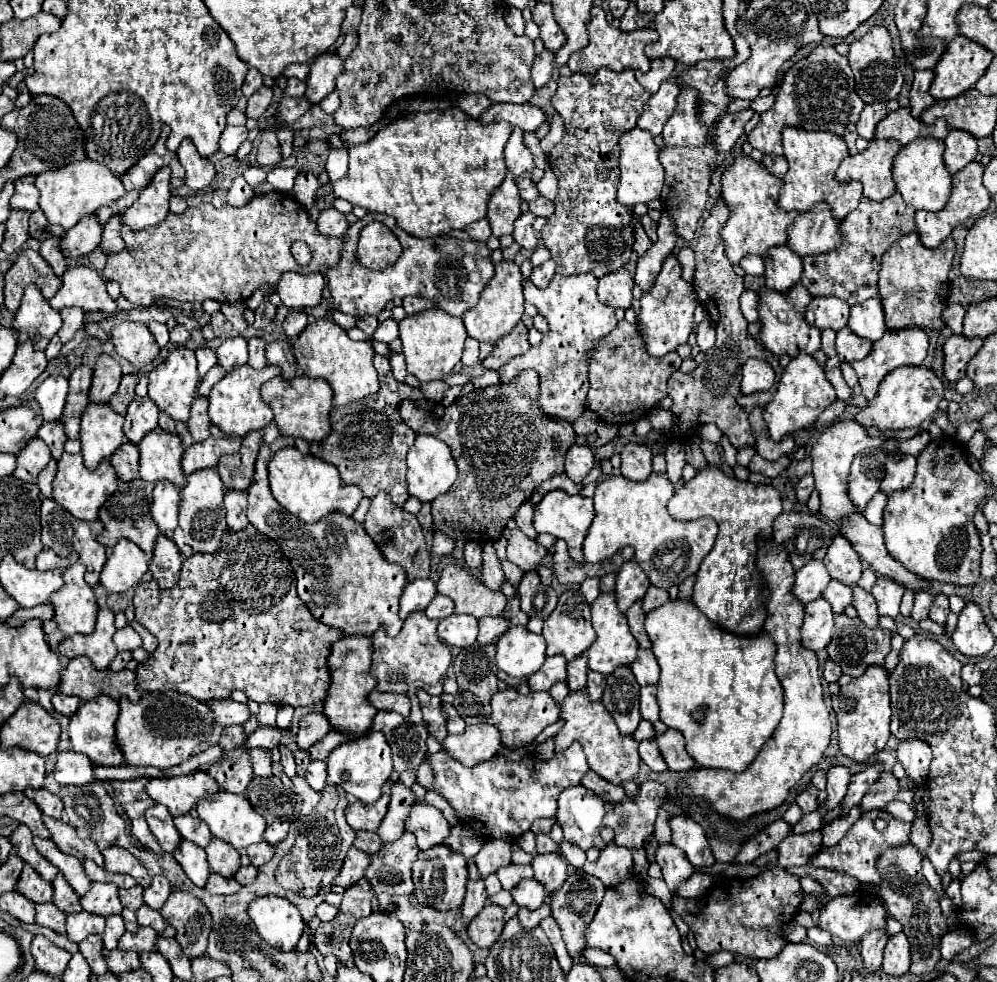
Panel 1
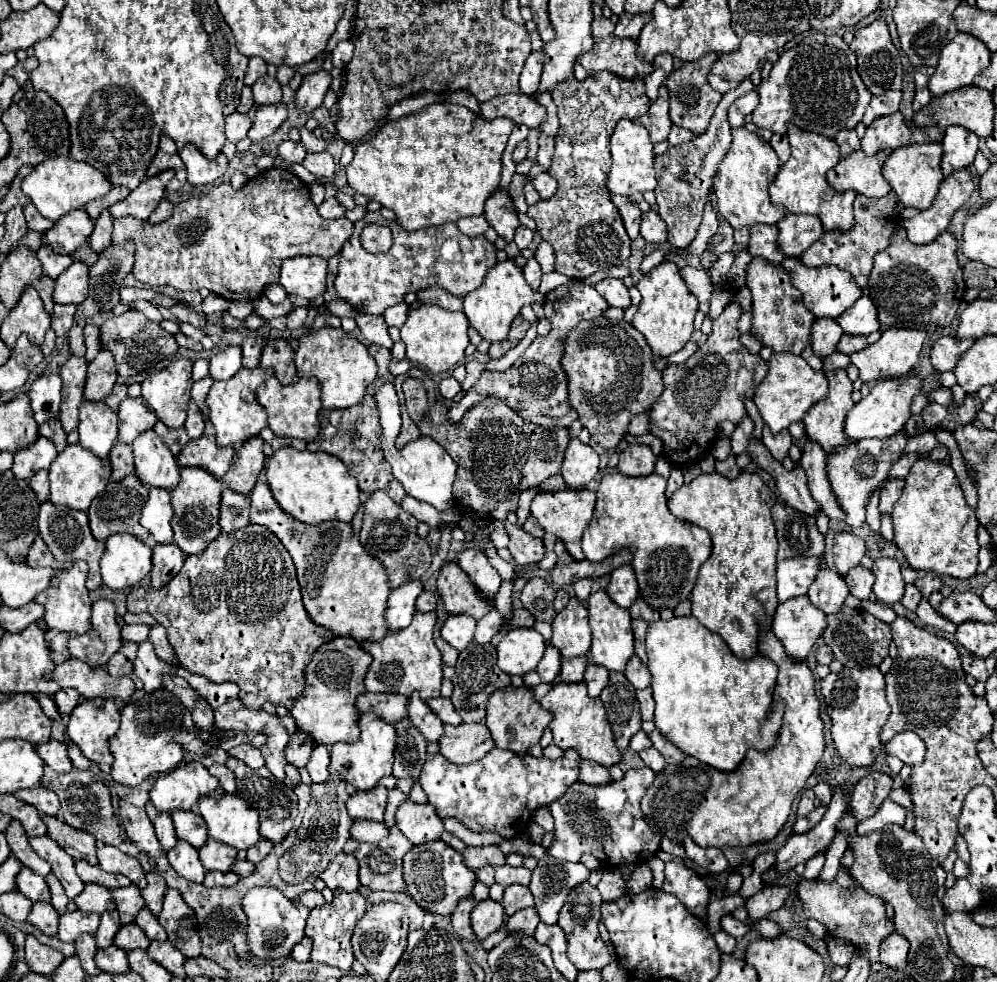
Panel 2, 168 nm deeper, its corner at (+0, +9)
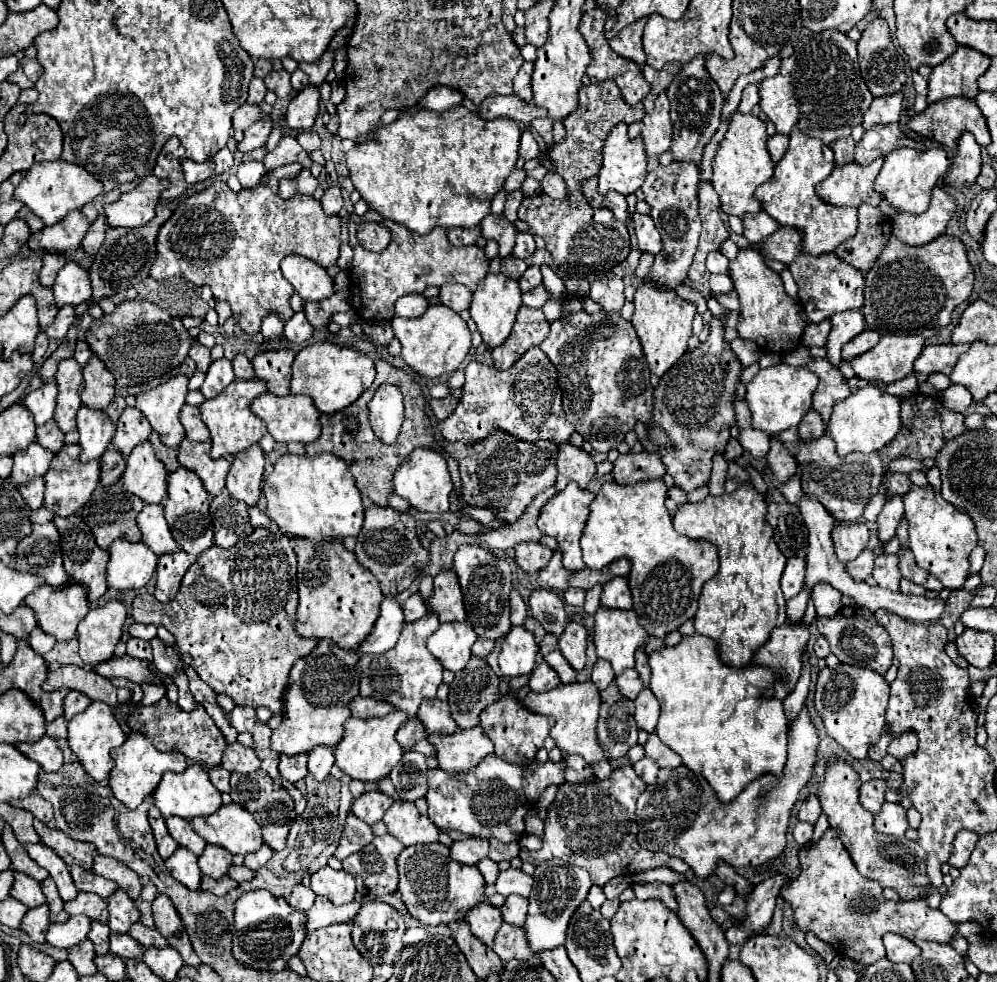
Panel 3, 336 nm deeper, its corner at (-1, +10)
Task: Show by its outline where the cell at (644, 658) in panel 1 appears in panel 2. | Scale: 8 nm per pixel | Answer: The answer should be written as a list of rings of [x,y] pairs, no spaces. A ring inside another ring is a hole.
[[[633,654],[627,662],[627,668],[625,668],[625,676],[627,680],[635,686],[635,688],[647,688],[649,682],[651,682],[651,674],[647,670],[647,666],[641,664],[641,660]]]

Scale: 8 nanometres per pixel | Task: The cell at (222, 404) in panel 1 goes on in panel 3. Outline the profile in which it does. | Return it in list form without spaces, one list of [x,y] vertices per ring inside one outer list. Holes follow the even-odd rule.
[[[258,377],[256,379],[234,379],[218,397],[206,399],[200,405],[202,421],[210,429],[210,441],[212,441],[210,455],[214,459],[234,457],[236,453],[240,453],[246,447],[258,443],[266,435],[264,421],[260,421],[260,417],[256,417],[250,409],[252,399],[258,397],[260,393],[264,393],[264,391],[266,391],[266,381],[260,381]]]

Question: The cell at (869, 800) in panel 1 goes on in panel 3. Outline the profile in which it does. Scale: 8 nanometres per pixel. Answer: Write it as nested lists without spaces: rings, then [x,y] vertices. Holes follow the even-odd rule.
[[[870,779],[870,781],[862,783],[862,787],[860,787],[860,803],[864,809],[868,809],[874,815],[880,811],[882,803],[884,803],[884,795],[886,795],[884,779]]]

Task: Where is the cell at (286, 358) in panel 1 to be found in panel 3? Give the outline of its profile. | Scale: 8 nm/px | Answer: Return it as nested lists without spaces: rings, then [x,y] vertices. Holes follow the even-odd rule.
[[[280,349],[280,351],[258,353],[252,359],[252,365],[254,365],[256,377],[260,377],[268,383],[270,393],[288,395],[290,381],[292,381],[292,361],[294,361],[294,351]]]

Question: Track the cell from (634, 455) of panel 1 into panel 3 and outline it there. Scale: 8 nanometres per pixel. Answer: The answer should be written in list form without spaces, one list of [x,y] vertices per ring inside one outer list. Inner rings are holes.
[[[626,453],[618,455],[614,461],[614,481],[616,483],[638,483],[638,481],[650,481],[650,479],[660,479],[666,473],[664,463],[660,461],[658,453]]]

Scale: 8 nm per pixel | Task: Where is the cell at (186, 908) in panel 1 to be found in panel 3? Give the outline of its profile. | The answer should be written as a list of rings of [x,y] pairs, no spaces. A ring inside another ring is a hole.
[[[158,895],[154,899],[152,911],[154,911],[154,925],[168,939],[168,945],[174,947],[182,955],[186,965],[198,965],[200,959],[192,949],[192,943],[188,939],[184,923],[182,923],[174,903],[170,901],[170,897],[168,895]]]

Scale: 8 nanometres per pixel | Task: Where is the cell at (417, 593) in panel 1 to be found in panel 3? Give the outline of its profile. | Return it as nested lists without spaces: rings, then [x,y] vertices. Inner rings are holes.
[[[384,597],[382,605],[380,605],[380,617],[372,629],[372,633],[368,635],[368,641],[364,641],[364,645],[360,645],[360,651],[364,653],[386,653],[388,649],[392,649],[402,633],[404,627],[404,611],[402,611],[402,603],[396,597]]]

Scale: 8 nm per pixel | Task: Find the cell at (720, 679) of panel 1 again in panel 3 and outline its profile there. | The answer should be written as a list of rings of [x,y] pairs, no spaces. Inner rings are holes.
[[[694,633],[682,637],[674,647],[660,647],[650,653],[650,691],[660,703],[658,737],[670,749],[674,749],[686,767],[694,773],[704,775],[712,789],[718,793],[720,801],[732,801],[750,781],[764,773],[774,773],[780,777],[786,763],[786,733],[788,719],[784,715],[782,701],[776,697],[764,697],[764,693],[776,687],[780,681],[776,673],[766,665],[730,667],[722,663],[718,645],[714,639]]]

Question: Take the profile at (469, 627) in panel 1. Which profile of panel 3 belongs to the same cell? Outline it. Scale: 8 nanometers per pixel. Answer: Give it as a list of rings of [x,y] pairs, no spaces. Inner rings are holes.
[[[442,623],[438,631],[434,631],[428,637],[428,649],[434,653],[434,657],[440,659],[440,663],[450,669],[458,671],[462,669],[470,659],[470,649],[474,641],[478,639],[472,625],[464,623]]]

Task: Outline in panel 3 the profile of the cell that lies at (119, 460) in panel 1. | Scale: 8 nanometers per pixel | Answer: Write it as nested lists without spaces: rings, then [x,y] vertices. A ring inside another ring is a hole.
[[[110,447],[104,453],[104,457],[100,457],[100,465],[102,465],[100,483],[102,485],[112,485],[122,477],[122,473],[126,469],[126,459],[124,459],[124,455],[120,455],[120,451]]]

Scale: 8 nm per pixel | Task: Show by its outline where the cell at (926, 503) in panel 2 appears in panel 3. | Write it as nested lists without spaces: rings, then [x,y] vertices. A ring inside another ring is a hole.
[[[912,485],[910,491],[904,495],[904,517],[908,519],[910,549],[918,567],[926,569],[930,575],[940,579],[942,585],[948,589],[962,589],[964,581],[970,575],[968,557],[978,545],[974,521],[968,515],[968,511],[942,499],[942,495],[938,495],[930,485]]]

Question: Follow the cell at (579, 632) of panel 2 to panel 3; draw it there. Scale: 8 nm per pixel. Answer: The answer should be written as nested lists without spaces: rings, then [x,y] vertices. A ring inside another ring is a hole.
[[[574,621],[566,625],[560,635],[560,651],[574,669],[582,669],[586,663],[586,629]]]

